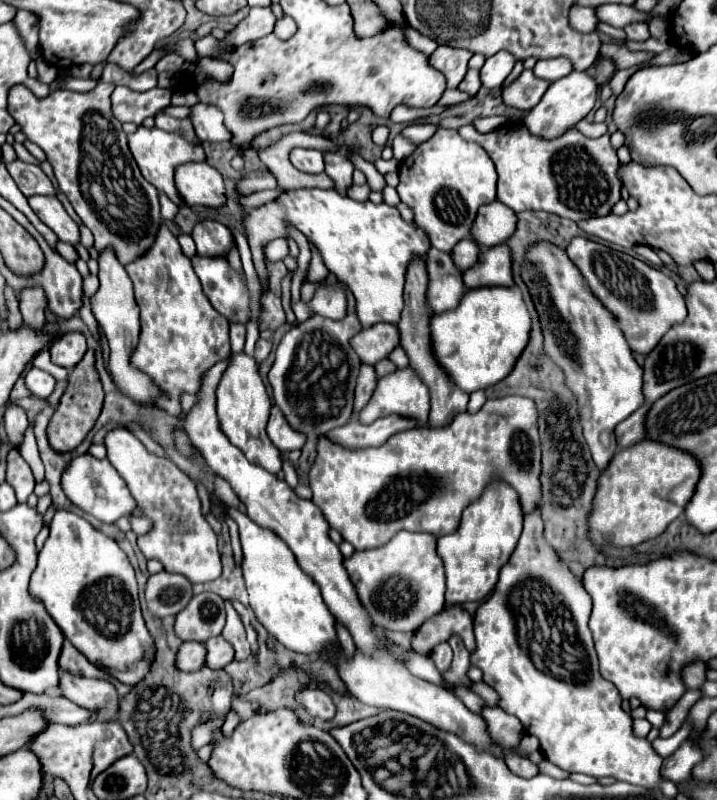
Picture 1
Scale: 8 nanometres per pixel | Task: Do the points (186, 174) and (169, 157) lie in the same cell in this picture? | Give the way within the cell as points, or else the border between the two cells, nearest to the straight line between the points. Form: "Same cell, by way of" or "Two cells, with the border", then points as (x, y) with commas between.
Two cells, with the border (186, 206), (183, 197), (178, 196), (175, 171), (181, 165), (186, 165), (187, 163), (206, 162)

